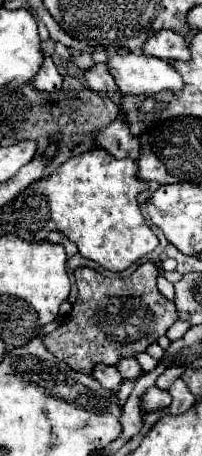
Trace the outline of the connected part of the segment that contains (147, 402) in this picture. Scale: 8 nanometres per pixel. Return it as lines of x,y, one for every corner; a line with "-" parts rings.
155,386
149,388
149,390
143,394
143,398
141,398
141,408
143,408
145,412
165,410
165,408
169,408
169,404
171,404
169,392
159,390
159,388
155,388

